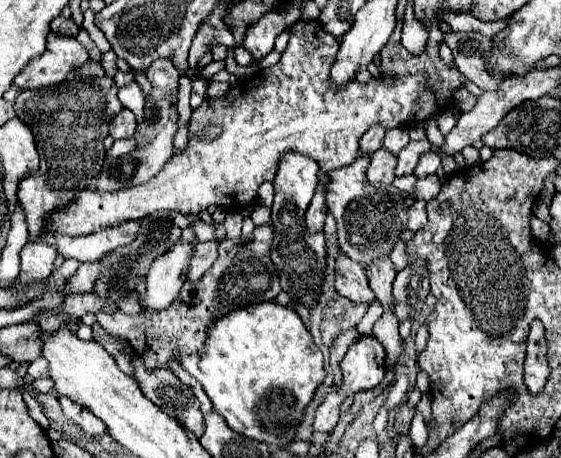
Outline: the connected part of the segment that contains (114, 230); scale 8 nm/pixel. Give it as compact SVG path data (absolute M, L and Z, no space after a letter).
M135 220L123 222L121 226L101 228L93 234L85 236L67 236L67 234L53 234L53 242L57 252L67 260L75 258L79 262L97 262L103 254L129 244L137 236L139 224Z

